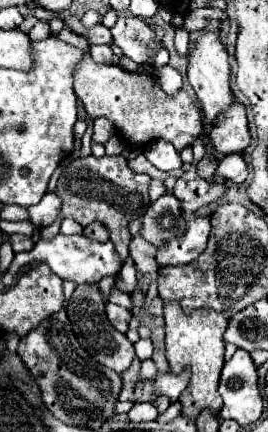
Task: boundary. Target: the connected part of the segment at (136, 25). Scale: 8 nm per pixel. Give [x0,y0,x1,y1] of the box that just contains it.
[110,16,162,64]

